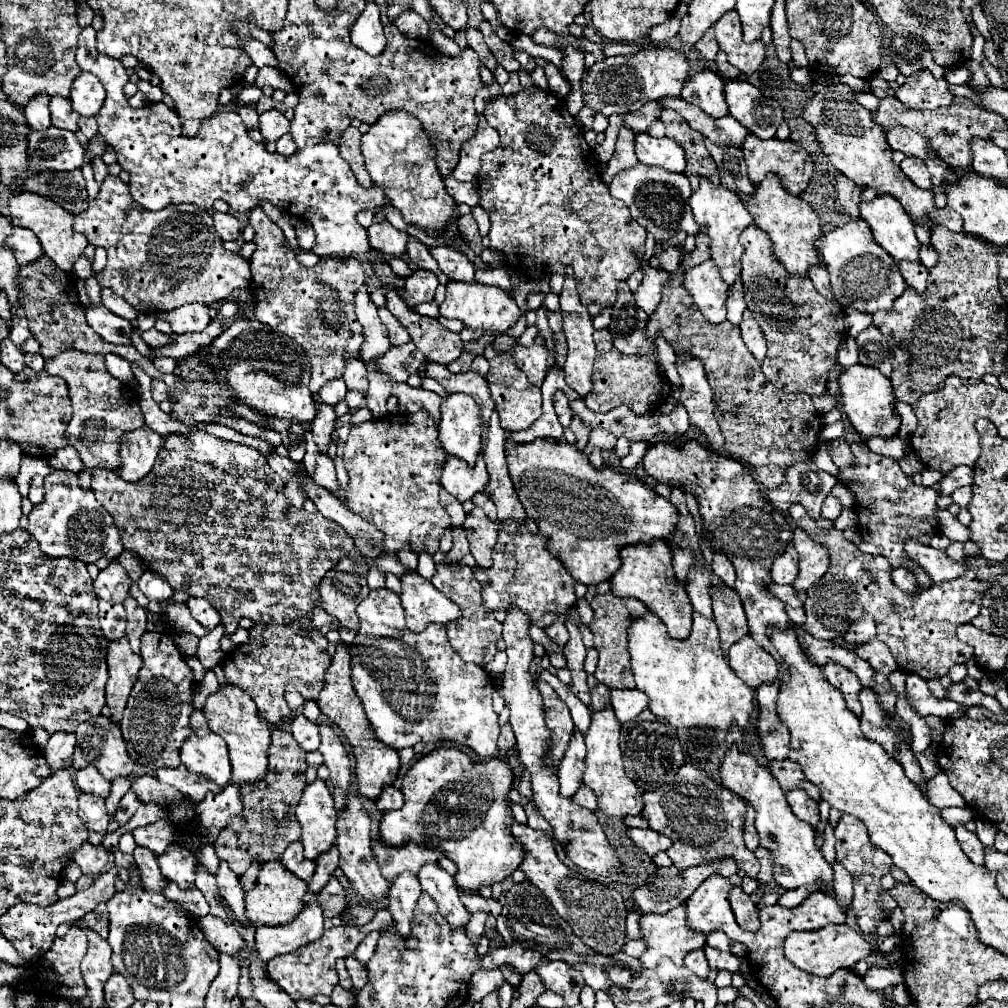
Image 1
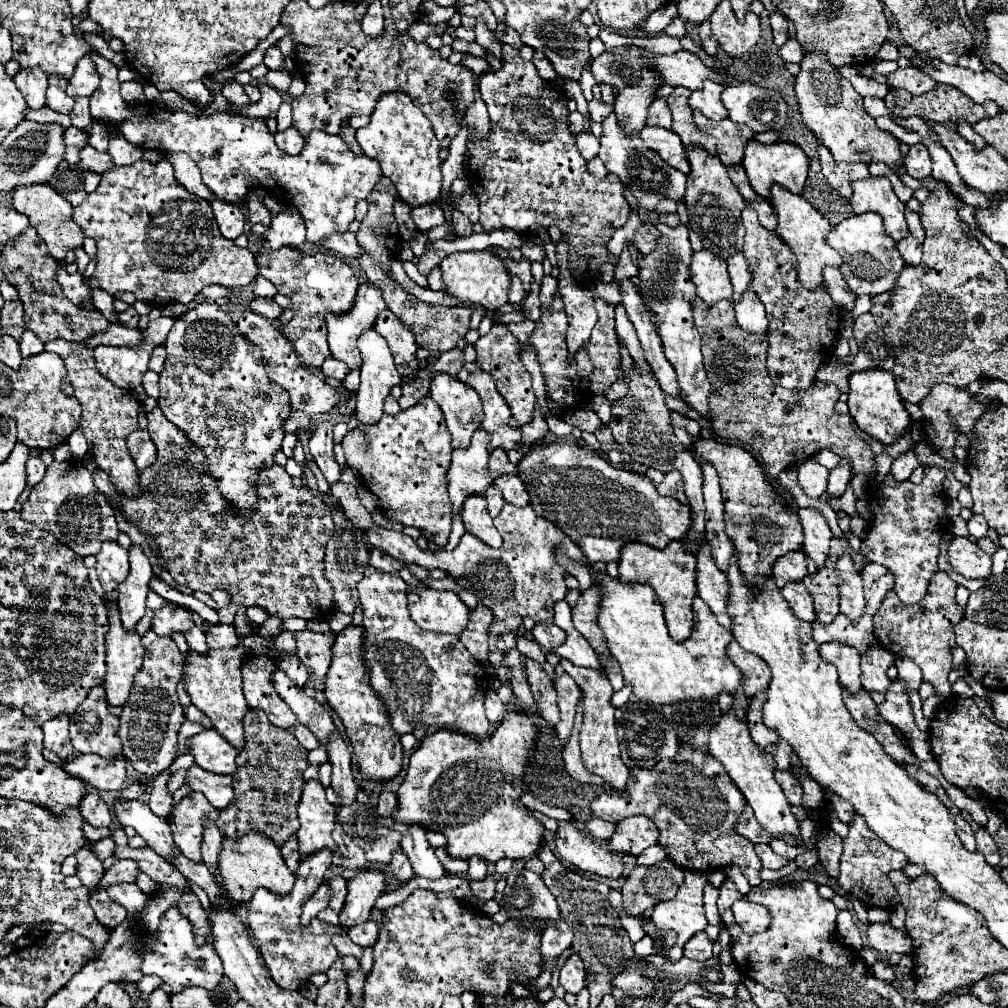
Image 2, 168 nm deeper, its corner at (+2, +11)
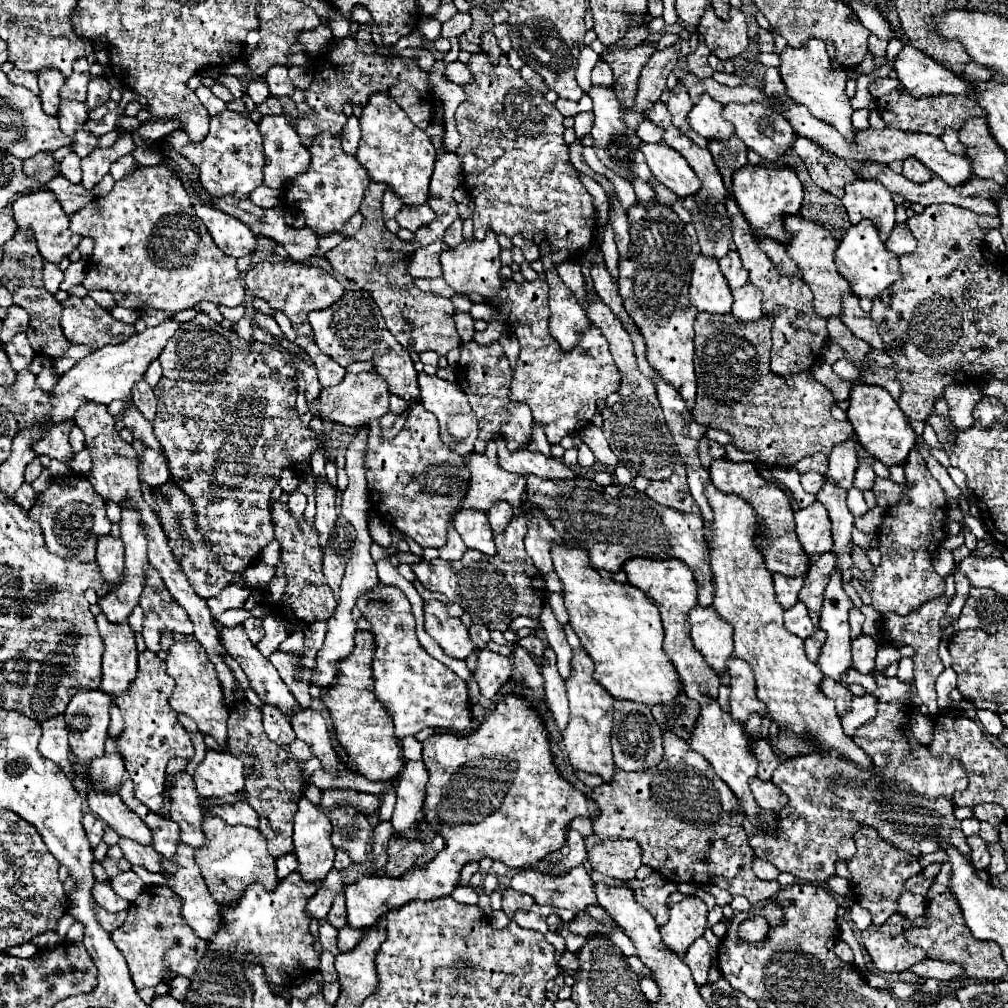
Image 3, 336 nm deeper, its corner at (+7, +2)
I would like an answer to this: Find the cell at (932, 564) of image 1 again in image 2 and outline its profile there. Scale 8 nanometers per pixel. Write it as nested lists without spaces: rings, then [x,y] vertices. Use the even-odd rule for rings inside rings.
[[[955,537],[949,543],[949,561],[967,579],[985,579],[991,575],[991,555],[965,537]]]

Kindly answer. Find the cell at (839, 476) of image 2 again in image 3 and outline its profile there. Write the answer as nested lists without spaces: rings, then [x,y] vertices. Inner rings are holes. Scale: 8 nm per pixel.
[[[848,440],[844,444],[838,444],[828,456],[826,476],[836,486],[850,490],[856,466],[858,466],[858,460],[856,460],[856,450],[854,450],[854,440]]]

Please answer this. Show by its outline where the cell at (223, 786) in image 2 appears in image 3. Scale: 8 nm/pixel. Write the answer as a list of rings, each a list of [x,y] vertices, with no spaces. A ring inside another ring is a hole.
[[[234,802],[234,804],[218,804],[218,806],[204,806],[208,814],[222,818],[226,824],[244,824],[244,826],[258,826],[258,814],[248,802]]]

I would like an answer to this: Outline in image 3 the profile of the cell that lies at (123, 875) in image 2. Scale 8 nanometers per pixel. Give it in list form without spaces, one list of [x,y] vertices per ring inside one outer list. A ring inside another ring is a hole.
[[[128,870],[128,872],[122,872],[122,874],[114,876],[110,880],[110,886],[118,896],[122,896],[128,902],[134,902],[134,898],[138,898],[138,894],[142,892],[144,882],[140,880],[140,876],[136,872]]]

